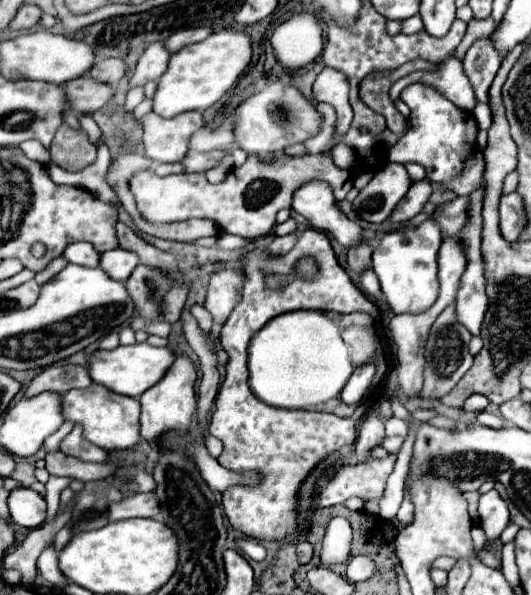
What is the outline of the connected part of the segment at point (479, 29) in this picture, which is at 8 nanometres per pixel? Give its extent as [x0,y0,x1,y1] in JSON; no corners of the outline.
[455,17,496,60]

